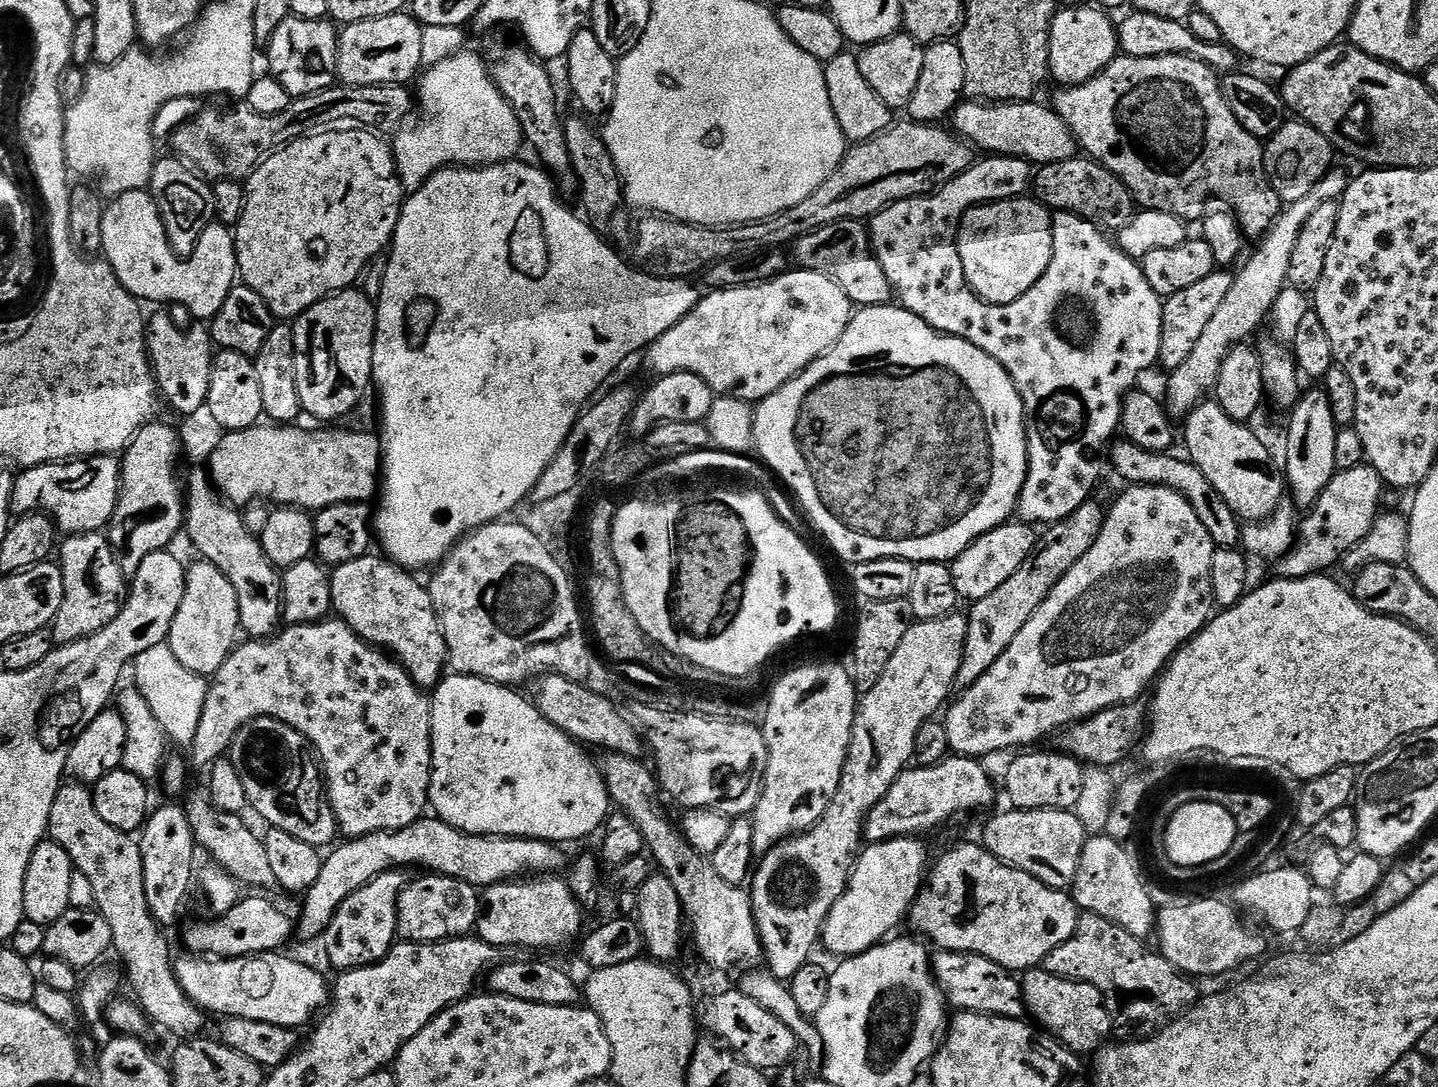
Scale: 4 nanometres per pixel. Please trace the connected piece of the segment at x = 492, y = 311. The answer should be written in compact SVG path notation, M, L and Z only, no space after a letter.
M517 158L479 168L453 166L434 173L417 192L405 199L396 232L392 235L387 253L389 266L382 282L381 296L375 301L372 382L374 392L380 395L378 439L382 453L382 487L378 493L380 509L377 507L374 512L374 536L384 547L383 555L405 570L435 569L468 533L503 521L507 512L514 511L524 499L527 501L538 478L542 478L550 462L554 462L554 454L562 450L581 412L605 387L603 384L635 352L643 353L648 345L662 338L666 330L678 326L678 322L694 310L702 295L701 289L696 289L691 279L662 280L640 271L627 259L624 261L583 215L575 216L564 205L567 203L558 195L552 177L543 167L535 163L523 164L522 161Z

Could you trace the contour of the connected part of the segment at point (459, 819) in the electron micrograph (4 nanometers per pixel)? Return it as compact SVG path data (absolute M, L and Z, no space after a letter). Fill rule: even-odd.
M455 674L445 675L436 685L430 696L431 811L471 836L517 836L564 846L567 840L584 840L591 832L599 833L610 815L608 786L601 765L595 764L579 743L552 725L529 697L527 700L516 692L519 691L477 676Z

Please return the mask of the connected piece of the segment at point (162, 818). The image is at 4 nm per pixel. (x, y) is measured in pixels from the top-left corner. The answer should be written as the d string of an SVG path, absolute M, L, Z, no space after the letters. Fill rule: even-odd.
M168 802L165 808L160 808L149 815L142 831L138 836L138 843L142 850L142 882L146 882L146 902L150 906L150 914L162 926L169 926L180 916L180 911L184 908L184 899L188 896L188 891L192 888L192 863L196 860L198 845L194 838L194 830L190 826L190 818L179 803Z

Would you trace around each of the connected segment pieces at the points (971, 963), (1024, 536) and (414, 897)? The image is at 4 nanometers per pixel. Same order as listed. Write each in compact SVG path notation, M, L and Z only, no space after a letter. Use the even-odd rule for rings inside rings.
M937 951L932 956L932 972L936 975L938 986L942 990L949 1009L956 1012L977 1012L979 1016L997 1016L1007 1020L1024 1020L1024 991L1020 989L1020 980L1013 973L1006 971L998 962L990 962L990 958L982 958L969 952Z
M1009 522L979 536L950 564L954 590L958 590L961 601L975 602L997 590L1002 582L1013 577L1014 572L1030 558L1037 543L1037 529L1027 522Z
M420 874L416 881L405 883L396 903L396 931L401 941L409 944L441 944L443 940L458 940L473 931L480 917L481 893L470 882L439 874Z

